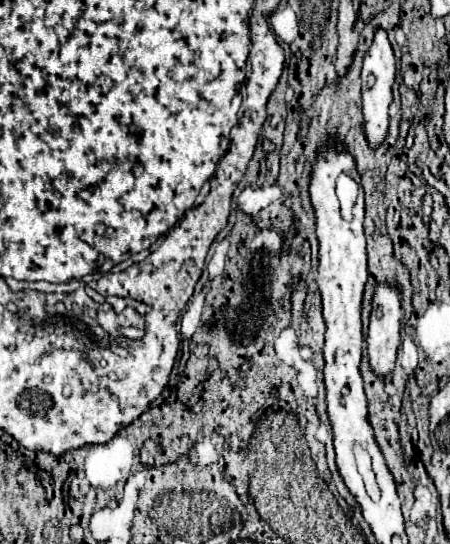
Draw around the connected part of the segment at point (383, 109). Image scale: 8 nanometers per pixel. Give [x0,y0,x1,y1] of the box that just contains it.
[361,28,395,148]

